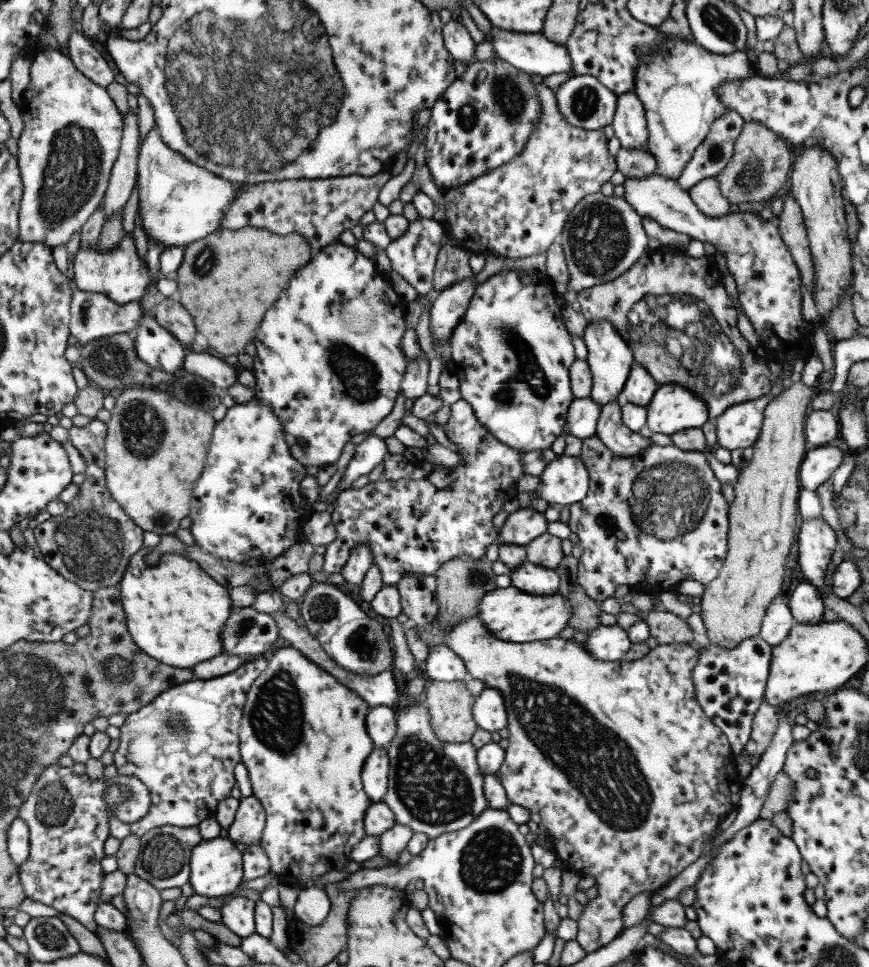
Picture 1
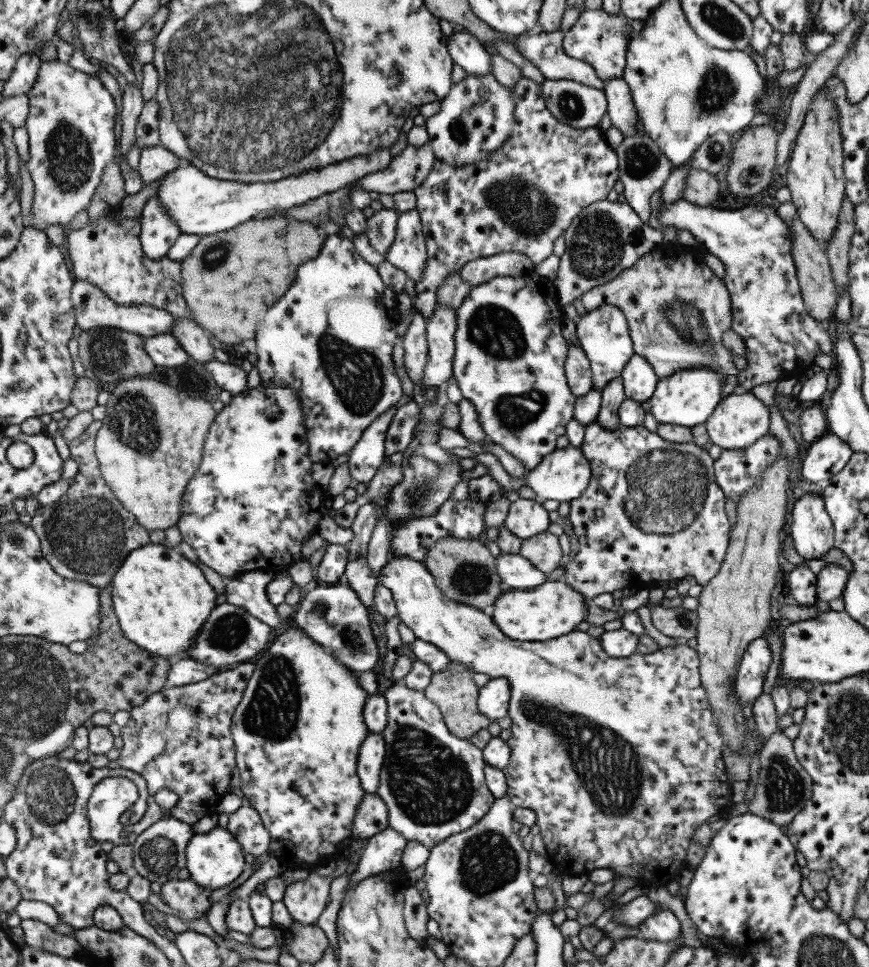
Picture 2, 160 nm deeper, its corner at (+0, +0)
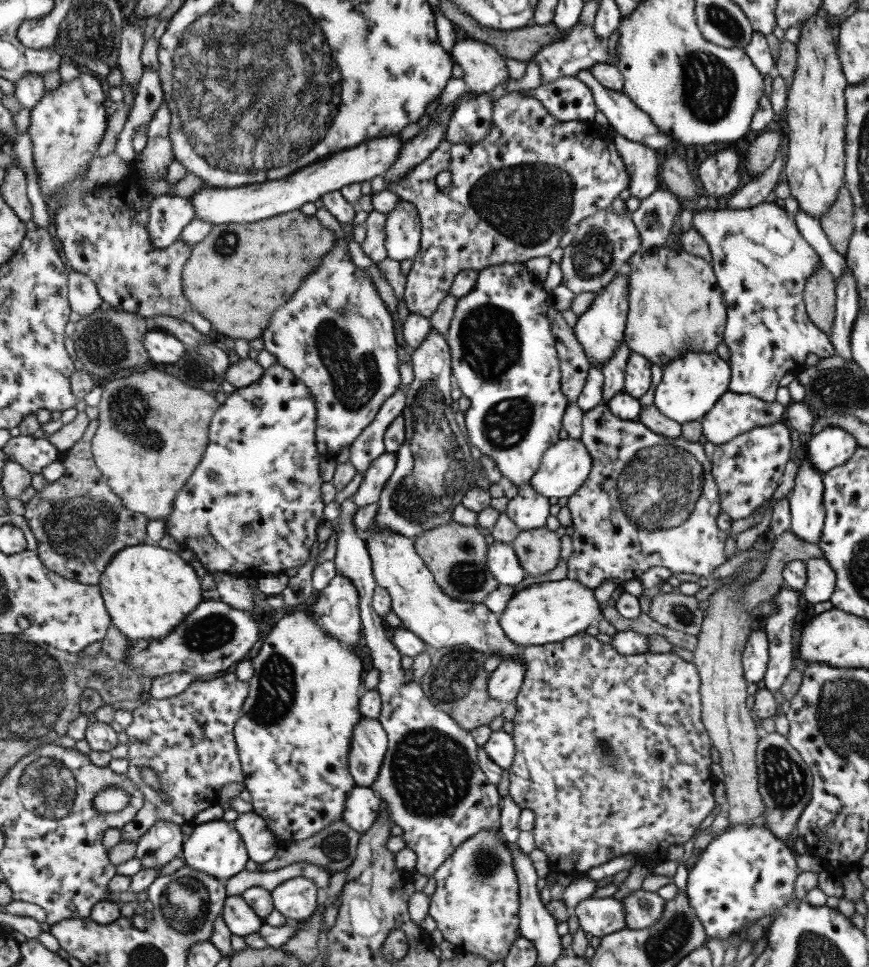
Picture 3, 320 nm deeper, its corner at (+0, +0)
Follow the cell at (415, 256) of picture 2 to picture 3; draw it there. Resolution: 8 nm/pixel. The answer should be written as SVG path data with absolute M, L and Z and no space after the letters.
M402 201L389 213L385 223L388 256L395 260L414 260L422 248L422 220L417 206Z

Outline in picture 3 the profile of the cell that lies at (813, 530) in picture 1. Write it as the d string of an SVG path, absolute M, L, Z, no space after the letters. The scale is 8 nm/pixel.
M803 461L789 492L790 532L798 539L816 544L824 521L821 473L809 461Z

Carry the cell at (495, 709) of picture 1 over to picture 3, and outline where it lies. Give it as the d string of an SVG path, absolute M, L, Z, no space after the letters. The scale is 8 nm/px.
M505 658L497 670L490 675L489 696L505 704L513 701L521 689L523 675L525 675L525 666L519 660Z

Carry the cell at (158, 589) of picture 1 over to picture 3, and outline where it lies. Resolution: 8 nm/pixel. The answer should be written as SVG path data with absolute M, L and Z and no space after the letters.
M149 542L120 550L107 565L99 585L111 615L112 624L133 642L158 639L169 635L175 627L186 620L188 614L191 614L205 600L201 578L197 576L195 568L185 561L182 551L167 550Z

